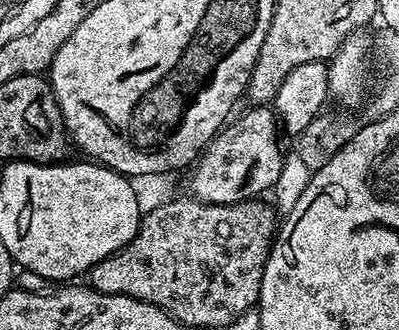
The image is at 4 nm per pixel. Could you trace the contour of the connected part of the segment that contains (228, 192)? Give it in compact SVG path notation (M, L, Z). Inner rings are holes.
M269 106L250 109L246 116L239 117L237 121L234 119L222 128L197 157L191 168L193 177L189 180L192 199L202 200L205 204L241 204L276 186L285 168L281 144L277 141L278 117Z

